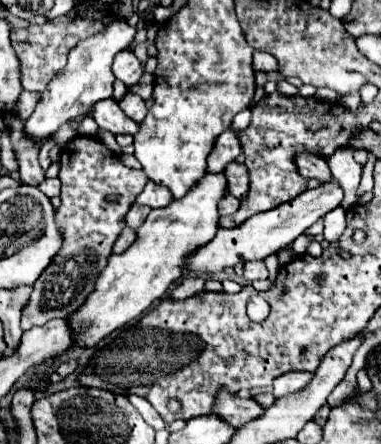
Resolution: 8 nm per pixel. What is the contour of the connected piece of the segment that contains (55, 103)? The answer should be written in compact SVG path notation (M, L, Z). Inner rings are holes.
M118 19L118 21L110 23L104 33L98 33L86 41L80 41L70 51L66 67L42 91L42 97L40 97L34 113L26 121L26 127L24 127L26 137L34 143L44 143L46 139L50 139L58 131L58 127L62 123L80 116L84 118L78 128L79 135L95 135L99 127L92 118L90 111L94 109L94 105L98 101L108 99L112 95L112 83L114 83L114 75L110 69L112 59L118 51L122 51L130 45L134 35L136 35L136 29L130 27L124 19Z

